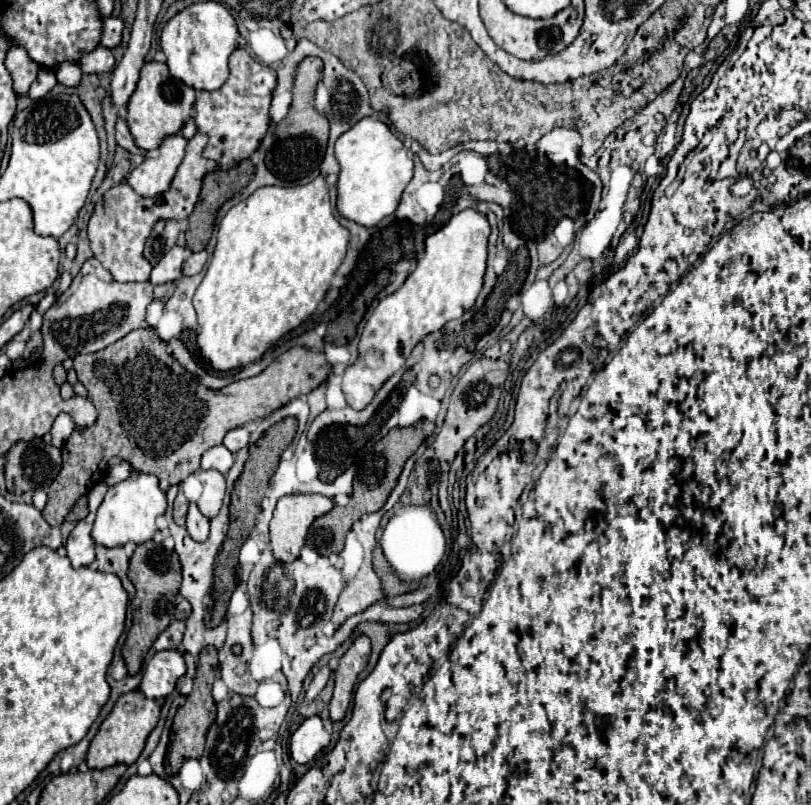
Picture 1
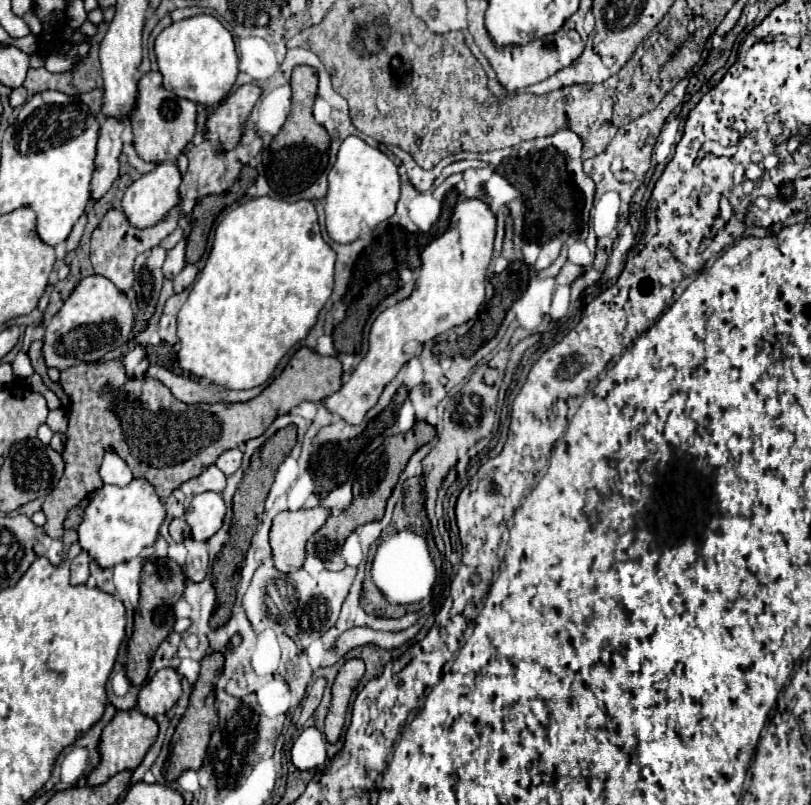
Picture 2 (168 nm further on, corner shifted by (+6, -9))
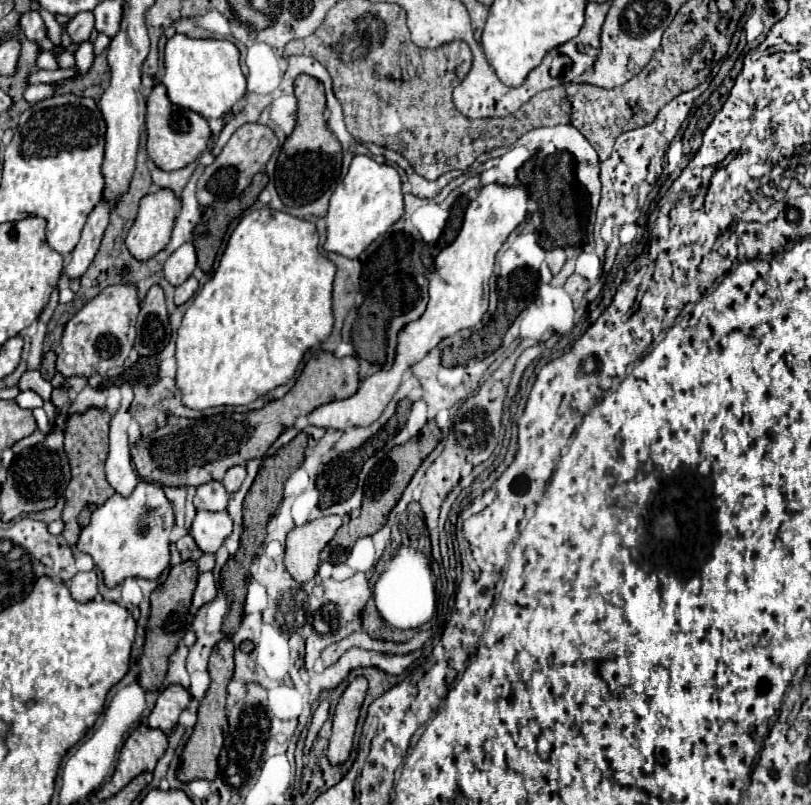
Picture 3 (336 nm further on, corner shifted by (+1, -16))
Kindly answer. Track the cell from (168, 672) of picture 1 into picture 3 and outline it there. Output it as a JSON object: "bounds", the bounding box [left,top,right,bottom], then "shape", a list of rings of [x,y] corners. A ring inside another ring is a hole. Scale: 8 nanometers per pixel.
{"bounds":[147,686,191,732],"shape":[[[167,686],[159,694],[157,704],[147,718],[147,724],[151,728],[159,728],[163,732],[173,730],[177,726],[179,714],[187,708],[189,700],[191,700],[191,694],[183,686]]]}

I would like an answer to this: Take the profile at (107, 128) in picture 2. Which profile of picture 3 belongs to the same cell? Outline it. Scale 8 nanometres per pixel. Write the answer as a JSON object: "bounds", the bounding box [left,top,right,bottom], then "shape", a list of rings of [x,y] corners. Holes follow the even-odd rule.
{"bounds":[65,198,111,280],"shape":[[[101,198],[99,204],[89,214],[87,224],[81,232],[81,240],[73,250],[69,264],[65,266],[65,280],[79,278],[89,268],[89,264],[91,264],[91,260],[99,248],[99,242],[103,238],[103,232],[107,228],[109,212],[111,212],[111,200]]]}

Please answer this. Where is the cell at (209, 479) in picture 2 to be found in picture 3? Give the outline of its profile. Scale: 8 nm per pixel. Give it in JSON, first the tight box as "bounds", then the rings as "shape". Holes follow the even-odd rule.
{"bounds":[193,482,229,510],"shape":[[[207,482],[197,486],[197,494],[193,498],[193,504],[197,510],[225,510],[229,500],[227,490],[221,482]]]}

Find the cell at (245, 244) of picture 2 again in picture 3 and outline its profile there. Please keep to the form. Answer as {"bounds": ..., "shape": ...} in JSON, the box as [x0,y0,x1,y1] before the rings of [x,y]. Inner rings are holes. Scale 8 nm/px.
{"bounds":[175,208,337,410],"shape":[[[261,208],[261,210],[243,214],[243,218],[239,220],[239,224],[235,226],[235,230],[229,236],[227,248],[223,252],[223,258],[221,258],[213,278],[193,298],[193,302],[189,304],[189,308],[183,316],[183,322],[179,326],[175,358],[177,361],[177,386],[183,390],[183,404],[187,404],[193,410],[203,410],[203,408],[211,408],[211,406],[247,405],[249,402],[257,400],[259,396],[267,394],[269,390],[289,382],[291,376],[295,374],[299,362],[303,360],[303,354],[309,348],[325,342],[327,336],[331,334],[331,328],[333,328],[331,298],[333,298],[335,270],[337,270],[337,266],[327,256],[321,256],[321,252],[319,252],[319,234],[317,234],[317,228],[313,222],[285,214],[285,211],[282,210],[271,210],[271,208]]]}

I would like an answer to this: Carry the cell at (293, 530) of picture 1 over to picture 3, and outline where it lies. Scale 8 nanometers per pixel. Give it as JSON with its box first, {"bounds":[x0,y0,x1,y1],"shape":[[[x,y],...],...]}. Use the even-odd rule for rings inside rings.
{"bounds":[285,516,341,582],"shape":[[[325,516],[297,526],[287,534],[285,568],[297,582],[307,582],[317,574],[319,552],[341,524],[341,516]]]}

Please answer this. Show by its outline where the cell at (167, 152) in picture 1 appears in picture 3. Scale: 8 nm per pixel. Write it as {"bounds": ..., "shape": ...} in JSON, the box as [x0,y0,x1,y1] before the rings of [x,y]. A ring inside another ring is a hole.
{"bounds":[125,188,179,260],"shape":[[[159,188],[141,198],[137,218],[125,240],[135,258],[147,260],[167,246],[179,208],[177,202],[169,188]]]}

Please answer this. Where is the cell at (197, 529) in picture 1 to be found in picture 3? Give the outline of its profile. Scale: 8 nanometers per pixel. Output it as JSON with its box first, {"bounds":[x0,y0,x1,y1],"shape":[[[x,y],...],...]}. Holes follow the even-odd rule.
{"bounds":[193,572,217,608],"shape":[[[201,572],[199,580],[197,580],[195,594],[193,594],[193,606],[199,608],[205,602],[211,602],[215,596],[217,596],[217,590],[215,590],[215,582],[213,582],[213,574],[211,572]]]}

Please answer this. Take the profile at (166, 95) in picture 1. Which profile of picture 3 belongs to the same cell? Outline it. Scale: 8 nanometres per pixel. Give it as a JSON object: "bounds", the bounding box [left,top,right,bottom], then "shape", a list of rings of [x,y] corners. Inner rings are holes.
{"bounds":[147,84,211,170],"shape":[[[163,84],[153,86],[147,98],[147,154],[157,168],[179,170],[191,164],[205,150],[209,136],[211,136],[211,128],[201,114],[173,104],[167,98]]]}

